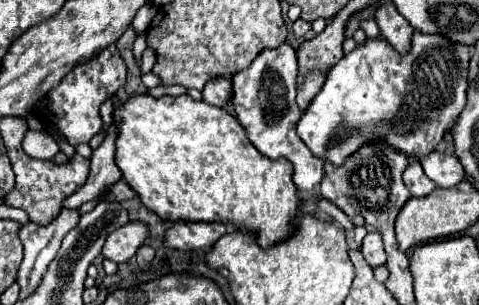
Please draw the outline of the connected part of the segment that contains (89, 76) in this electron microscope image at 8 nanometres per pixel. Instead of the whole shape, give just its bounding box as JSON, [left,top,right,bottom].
[38,46,126,146]

